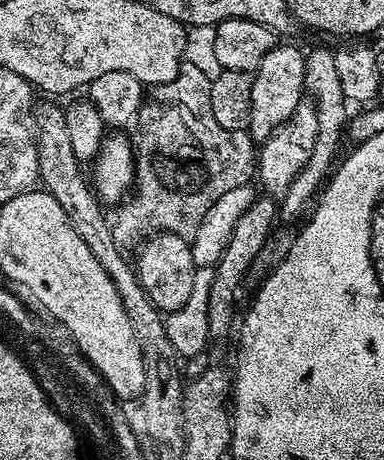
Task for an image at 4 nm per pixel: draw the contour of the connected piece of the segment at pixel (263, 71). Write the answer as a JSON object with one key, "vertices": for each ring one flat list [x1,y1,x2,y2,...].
{"vertices":[[278,44,266,56,262,56,260,65,252,74,252,87,250,88,250,120,248,121,247,133,256,141,262,144,267,138,278,129,294,112,299,108,302,99,305,97,304,76,306,64,304,59,305,51,299,50,296,46,284,46]]}

